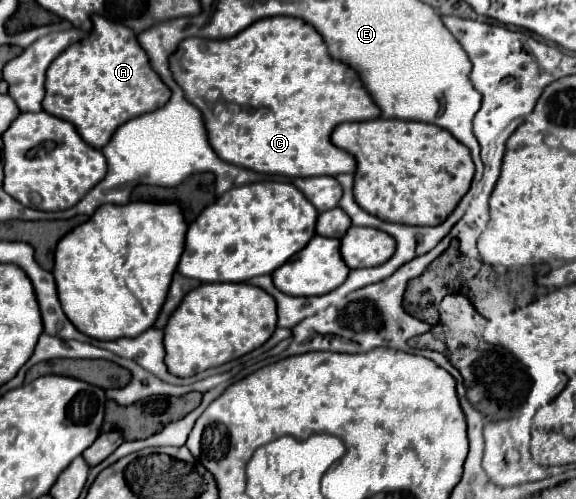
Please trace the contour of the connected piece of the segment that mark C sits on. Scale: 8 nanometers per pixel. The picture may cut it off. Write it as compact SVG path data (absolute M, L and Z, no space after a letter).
M271 16L271 18L257 20L255 24L251 24L249 28L245 28L243 32L239 32L237 36L225 38L225 40L185 38L179 44L177 52L169 58L169 64L171 64L171 72L173 72L175 82L185 92L185 98L201 110L201 114L205 118L209 142L211 142L213 150L217 152L217 156L221 160L229 162L229 164L235 164L235 166L241 166L241 168L247 168L247 170L255 170L255 172L263 172L263 174L283 174L283 176L289 176L289 178L297 178L297 176L323 176L323 174L325 176L337 176L337 174L343 174L343 172L353 174L355 172L355 158L349 152L345 152L345 150L341 150L341 148L337 148L337 146L331 144L331 132L341 122L349 122L349 120L371 120L371 118L377 118L381 114L381 110L377 108L377 104L371 100L371 96L369 96L369 92L367 92L361 76L349 64L339 62L333 56L329 56L327 46L325 46L325 40L321 38L321 34L311 24L307 24L305 20L293 18L293 16Z

